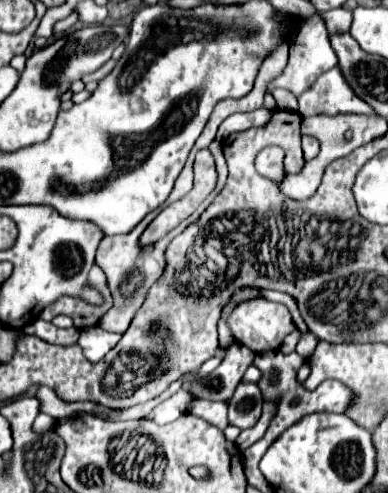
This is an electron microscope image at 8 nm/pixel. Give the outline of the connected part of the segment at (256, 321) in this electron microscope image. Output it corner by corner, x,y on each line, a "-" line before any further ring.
254,299
254,301
248,301
248,303
238,305
232,311
230,319
228,319
228,327
230,327
232,335
234,335
234,339
240,345
252,349
254,353
266,353
266,351
280,349
284,337
296,329
294,323
292,323
290,311
284,305
272,303
268,299

